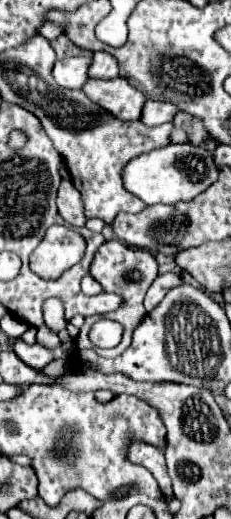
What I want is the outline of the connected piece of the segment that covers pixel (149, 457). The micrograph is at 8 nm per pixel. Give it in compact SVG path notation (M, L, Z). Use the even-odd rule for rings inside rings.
M134 442L128 450L128 458L134 464L140 464L144 468L148 468L154 478L158 480L158 486L162 490L162 494L166 498L172 498L172 490L170 490L170 478L166 472L166 462L164 462L164 452L156 446L148 446L144 442Z

